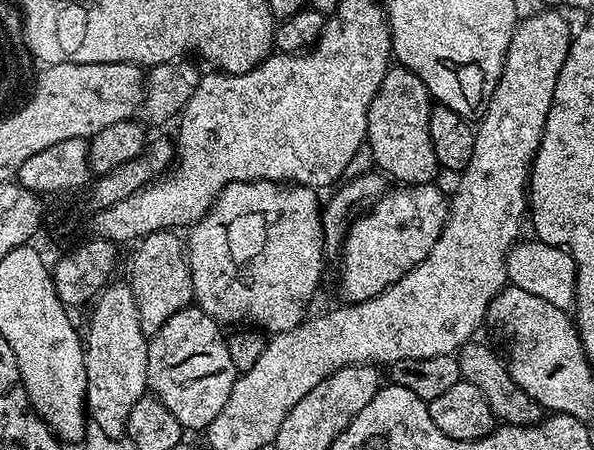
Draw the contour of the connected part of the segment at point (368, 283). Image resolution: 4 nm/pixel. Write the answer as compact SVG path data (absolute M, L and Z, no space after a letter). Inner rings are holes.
M435 183L396 186L393 192L392 189L385 191L375 204L359 213L349 223L348 232L342 237L344 253L340 256L340 292L347 303L357 304L382 294L387 288L394 286L394 282L414 270L414 266L422 263L430 254L430 250L434 250L434 242L438 242L448 220L450 203L446 192L444 196L443 190L436 187Z

